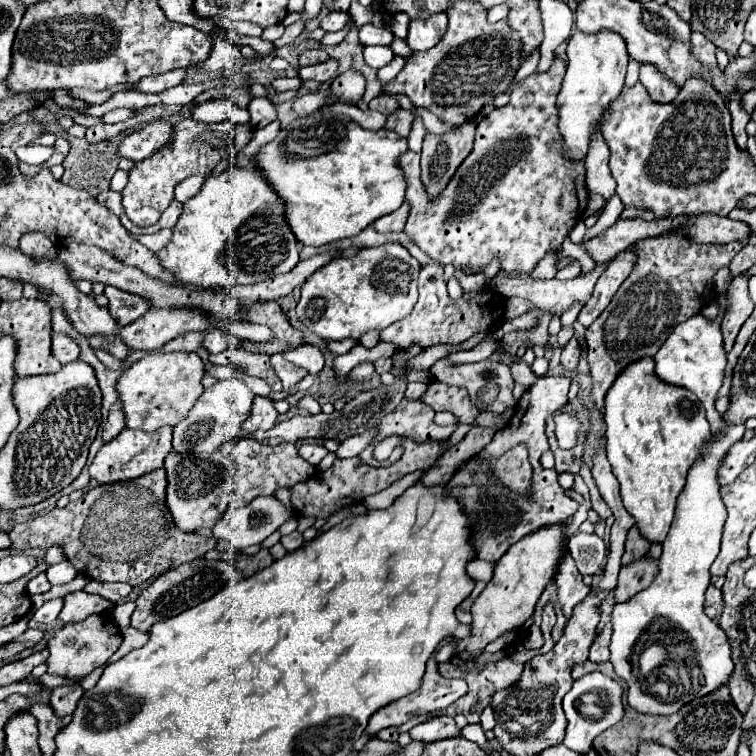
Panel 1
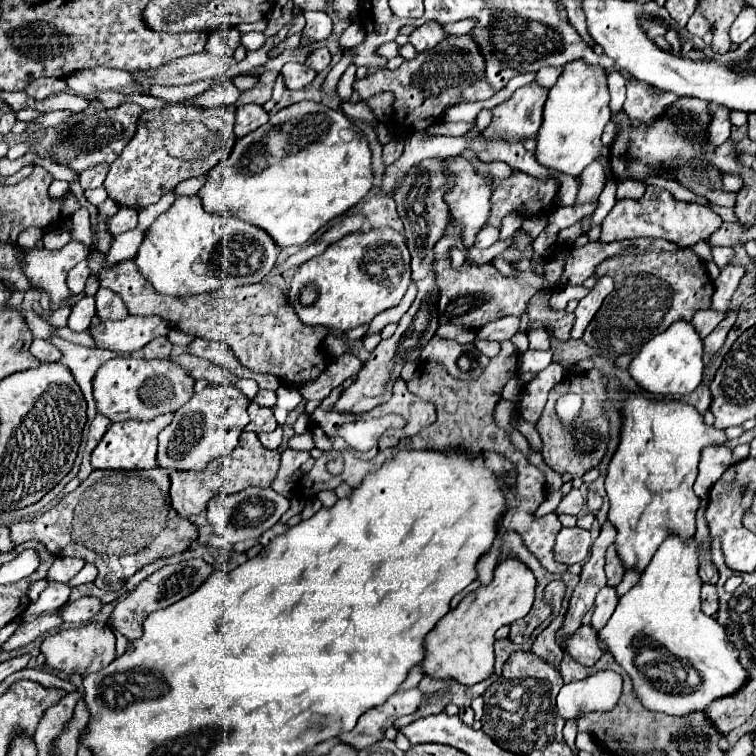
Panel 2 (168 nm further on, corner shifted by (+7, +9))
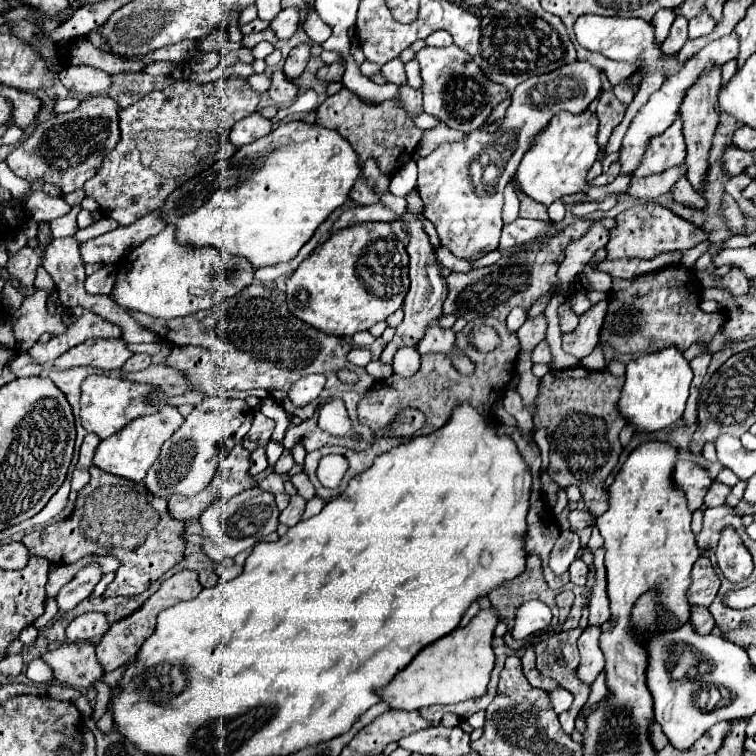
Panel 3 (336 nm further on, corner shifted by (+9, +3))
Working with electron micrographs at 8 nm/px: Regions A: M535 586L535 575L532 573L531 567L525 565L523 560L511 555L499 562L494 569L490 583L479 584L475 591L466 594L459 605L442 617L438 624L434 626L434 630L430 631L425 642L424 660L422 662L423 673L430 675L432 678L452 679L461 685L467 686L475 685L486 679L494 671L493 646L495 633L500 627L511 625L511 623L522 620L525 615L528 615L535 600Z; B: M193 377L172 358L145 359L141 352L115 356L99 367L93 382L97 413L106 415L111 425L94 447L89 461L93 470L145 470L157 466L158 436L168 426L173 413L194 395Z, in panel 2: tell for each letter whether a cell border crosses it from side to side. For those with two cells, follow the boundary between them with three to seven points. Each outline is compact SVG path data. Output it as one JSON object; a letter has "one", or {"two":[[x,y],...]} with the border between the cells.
{"A":"one","B":{"two":[[172,414],[170,412],[162,413],[150,420],[144,421],[130,418],[111,422]]}}

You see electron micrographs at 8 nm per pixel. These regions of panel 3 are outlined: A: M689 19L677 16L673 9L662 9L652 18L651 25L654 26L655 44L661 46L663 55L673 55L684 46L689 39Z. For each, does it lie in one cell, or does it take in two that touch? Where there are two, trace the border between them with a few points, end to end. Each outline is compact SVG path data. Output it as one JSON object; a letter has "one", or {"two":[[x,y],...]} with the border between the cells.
{"A":{"two":[[677,16],[673,20],[669,32],[661,45]]}}

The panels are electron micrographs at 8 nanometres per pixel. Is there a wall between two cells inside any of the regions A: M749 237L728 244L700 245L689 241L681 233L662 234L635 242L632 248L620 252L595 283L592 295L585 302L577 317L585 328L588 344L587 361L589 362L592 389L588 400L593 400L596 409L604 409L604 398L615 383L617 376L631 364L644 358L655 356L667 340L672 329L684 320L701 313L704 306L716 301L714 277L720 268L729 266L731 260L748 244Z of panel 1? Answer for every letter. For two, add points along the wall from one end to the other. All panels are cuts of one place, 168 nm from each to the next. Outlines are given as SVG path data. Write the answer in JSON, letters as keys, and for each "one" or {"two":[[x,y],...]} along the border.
{"A":{"two":[[631,248],[635,257],[631,270],[613,294],[608,305],[586,329]]}}

